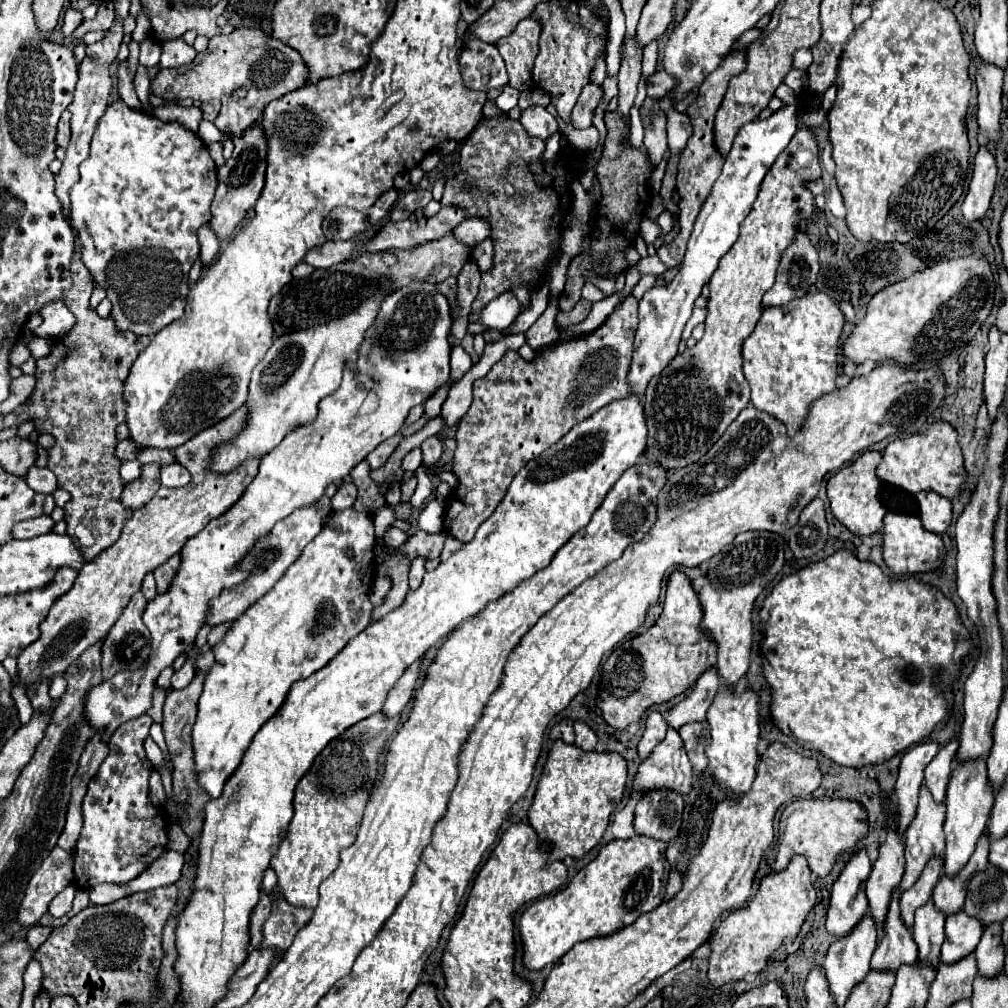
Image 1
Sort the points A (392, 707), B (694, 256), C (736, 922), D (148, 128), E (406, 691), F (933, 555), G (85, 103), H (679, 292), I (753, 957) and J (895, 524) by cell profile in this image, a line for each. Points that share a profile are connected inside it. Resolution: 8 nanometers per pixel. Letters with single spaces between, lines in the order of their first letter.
A E
B H
C I
D
F J
G

